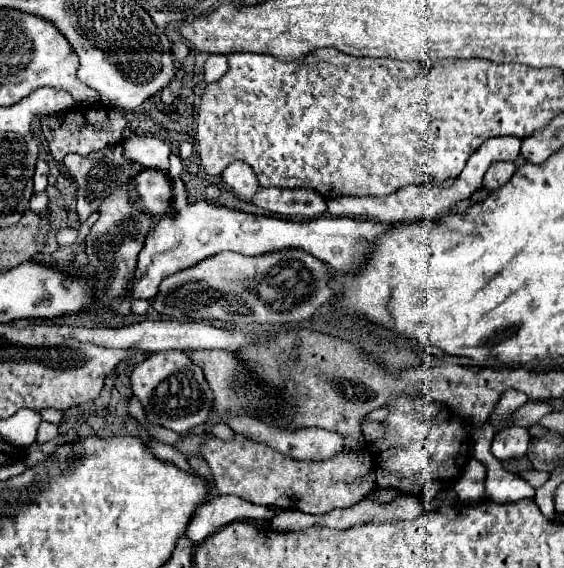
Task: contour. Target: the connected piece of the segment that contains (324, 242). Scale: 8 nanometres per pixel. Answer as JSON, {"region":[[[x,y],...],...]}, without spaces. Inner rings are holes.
{"region":[[[172,178],[172,194],[176,194],[176,198],[172,198],[172,210],[164,214],[164,218],[148,232],[144,248],[138,254],[132,294],[112,304],[114,314],[130,316],[132,302],[152,300],[158,294],[158,286],[166,276],[184,270],[188,266],[194,266],[200,260],[224,250],[238,252],[244,256],[258,256],[286,248],[302,248],[304,252],[322,260],[340,274],[356,272],[368,254],[370,242],[390,228],[386,222],[372,222],[372,220],[358,222],[354,218],[334,218],[334,216],[320,216],[308,222],[292,222],[274,216],[248,214],[226,206],[214,206],[206,200],[188,202],[186,184],[182,182],[182,178]]]}

